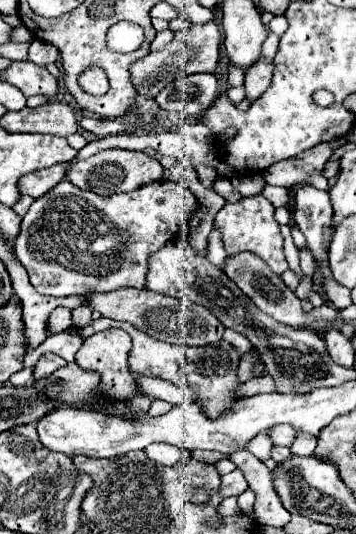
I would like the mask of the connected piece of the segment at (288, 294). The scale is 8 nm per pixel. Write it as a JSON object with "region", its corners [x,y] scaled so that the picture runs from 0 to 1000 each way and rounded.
{"region":[[[663,474],[652,481],[635,481],[635,489],[624,496],[624,507],[719,567],[725,579],[736,579],[747,590],[781,597],[787,605],[823,612],[846,612],[854,609],[868,610],[893,597],[907,597],[921,603],[955,597],[955,581],[921,569],[882,577],[865,588],[854,586],[848,582],[848,571],[843,571],[843,560],[826,552],[826,545],[815,545],[798,534],[798,526],[770,507],[758,507],[758,500],[725,478],[708,478],[708,474]]]}

